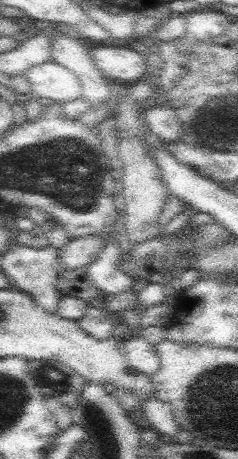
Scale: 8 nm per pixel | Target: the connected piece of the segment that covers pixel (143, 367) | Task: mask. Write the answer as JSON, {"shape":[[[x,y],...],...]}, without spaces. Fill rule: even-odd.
{"shape":[[[142,336],[132,338],[132,340],[128,338],[125,350],[129,367],[150,377],[158,373],[160,369],[158,348],[150,344]]]}

